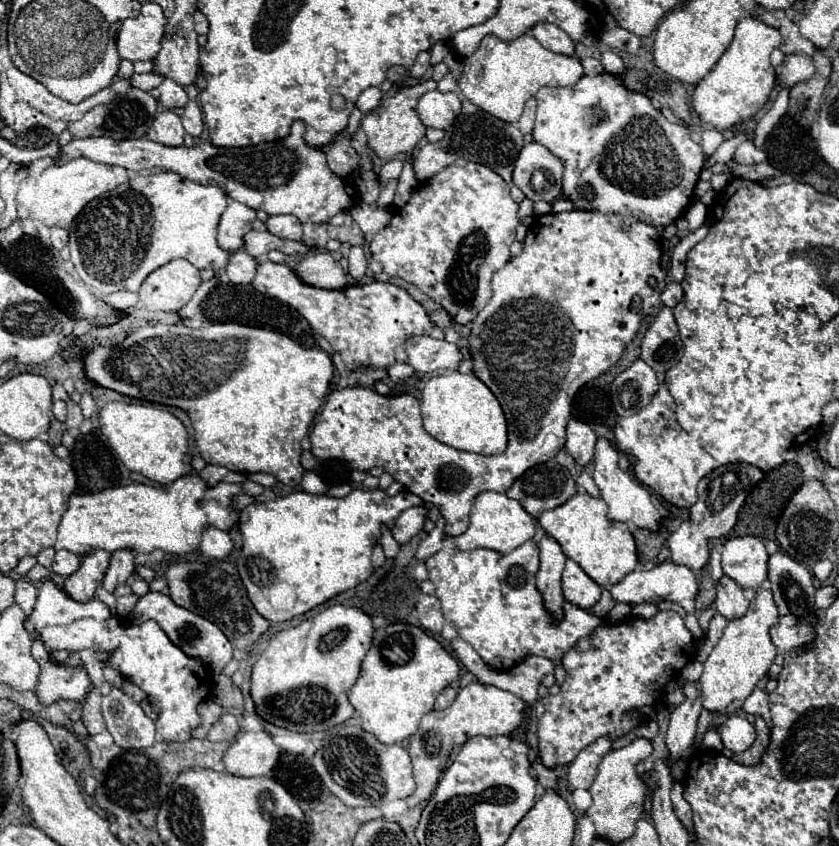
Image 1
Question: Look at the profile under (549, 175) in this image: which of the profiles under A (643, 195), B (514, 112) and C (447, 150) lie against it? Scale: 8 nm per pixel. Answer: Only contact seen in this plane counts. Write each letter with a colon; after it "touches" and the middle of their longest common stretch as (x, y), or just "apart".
A: touches (553, 155)
B: apart
C: touches (515, 161)

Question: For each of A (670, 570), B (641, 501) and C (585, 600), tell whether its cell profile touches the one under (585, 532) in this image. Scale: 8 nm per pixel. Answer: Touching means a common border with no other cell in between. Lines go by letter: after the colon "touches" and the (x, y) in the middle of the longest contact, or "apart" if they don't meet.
A: touches (622, 577)
B: touches (608, 517)
C: touches (585, 573)

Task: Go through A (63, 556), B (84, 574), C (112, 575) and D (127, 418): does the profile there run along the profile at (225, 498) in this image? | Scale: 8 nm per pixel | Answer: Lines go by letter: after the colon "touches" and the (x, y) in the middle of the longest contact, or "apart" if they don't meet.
A: touches (69, 551)
B: touches (96, 549)
C: touches (124, 548)
D: touches (180, 477)

